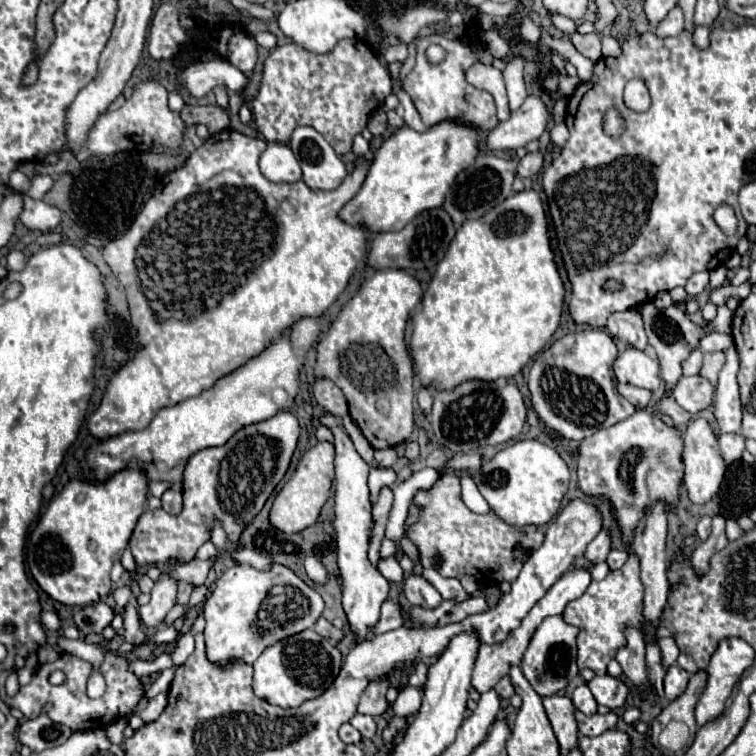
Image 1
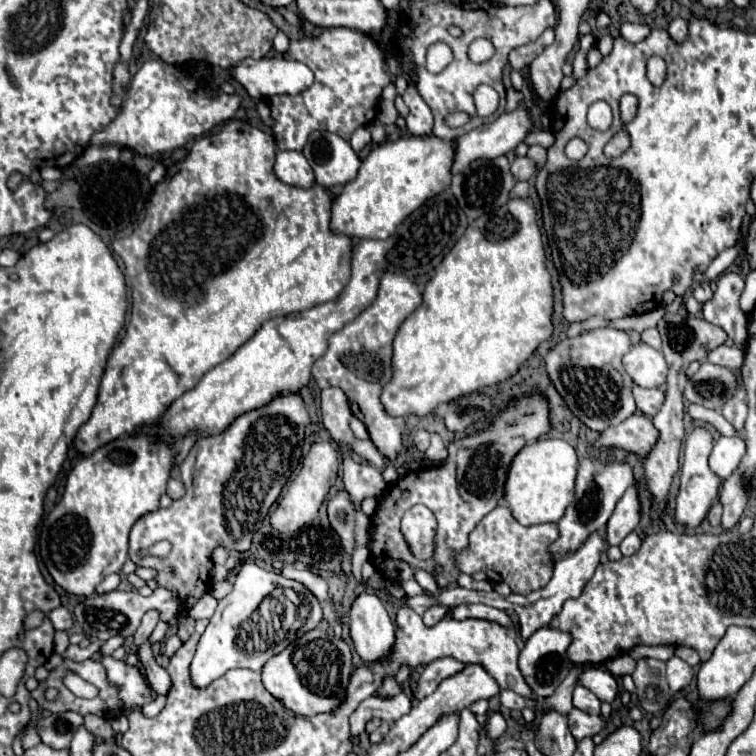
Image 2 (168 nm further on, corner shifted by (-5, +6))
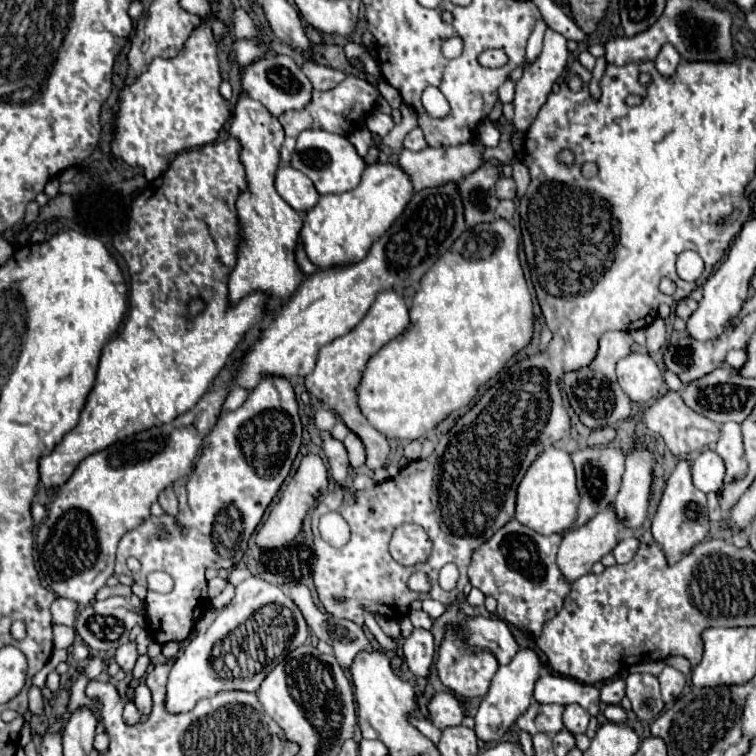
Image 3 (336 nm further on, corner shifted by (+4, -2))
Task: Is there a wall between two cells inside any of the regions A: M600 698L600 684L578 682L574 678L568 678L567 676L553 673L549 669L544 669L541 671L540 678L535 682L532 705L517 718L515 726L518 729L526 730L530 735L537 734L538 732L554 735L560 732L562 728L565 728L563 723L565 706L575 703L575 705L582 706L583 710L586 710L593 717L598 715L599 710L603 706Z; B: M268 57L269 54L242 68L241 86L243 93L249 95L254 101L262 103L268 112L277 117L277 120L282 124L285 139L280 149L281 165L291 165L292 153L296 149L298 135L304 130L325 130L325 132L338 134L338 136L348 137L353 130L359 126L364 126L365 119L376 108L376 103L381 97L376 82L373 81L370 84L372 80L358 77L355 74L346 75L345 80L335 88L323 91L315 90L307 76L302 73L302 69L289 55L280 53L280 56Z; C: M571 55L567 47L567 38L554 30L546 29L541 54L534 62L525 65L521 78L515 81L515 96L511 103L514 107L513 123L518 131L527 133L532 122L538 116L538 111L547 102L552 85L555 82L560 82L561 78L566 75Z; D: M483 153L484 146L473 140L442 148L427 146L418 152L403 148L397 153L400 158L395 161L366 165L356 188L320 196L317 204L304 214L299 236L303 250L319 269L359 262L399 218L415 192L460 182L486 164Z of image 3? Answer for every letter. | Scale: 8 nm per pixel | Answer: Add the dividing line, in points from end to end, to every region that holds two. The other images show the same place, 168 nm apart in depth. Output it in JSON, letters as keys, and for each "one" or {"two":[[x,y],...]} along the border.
{"A":{"two":[[534,701],[558,703],[564,706]]},"B":{"two":[[313,89],[310,92],[309,100],[300,109],[288,109],[277,117]]},"C":"one","D":{"two":[[394,161],[410,179],[415,191]]}}

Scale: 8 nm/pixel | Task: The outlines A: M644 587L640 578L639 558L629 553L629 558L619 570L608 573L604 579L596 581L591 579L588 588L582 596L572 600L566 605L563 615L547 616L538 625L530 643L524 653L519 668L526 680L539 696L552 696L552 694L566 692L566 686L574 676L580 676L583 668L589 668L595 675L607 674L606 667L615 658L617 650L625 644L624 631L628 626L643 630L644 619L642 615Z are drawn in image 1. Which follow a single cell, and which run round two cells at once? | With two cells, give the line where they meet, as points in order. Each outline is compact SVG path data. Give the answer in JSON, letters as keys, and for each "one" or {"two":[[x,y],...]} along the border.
{"A":{"two":[[563,615],[569,623],[575,625],[579,630],[576,638],[576,664],[580,671]]}}

